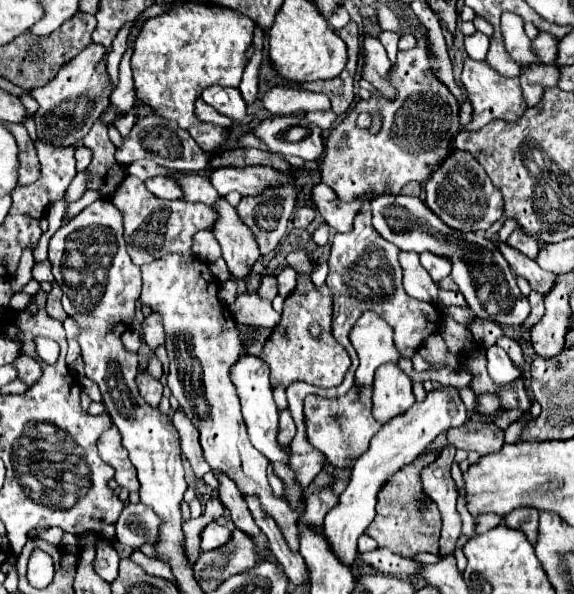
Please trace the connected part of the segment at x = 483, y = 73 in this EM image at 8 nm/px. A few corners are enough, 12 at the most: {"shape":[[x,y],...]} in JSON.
{"shape":[[464,61],[462,87],[476,131],[526,111],[518,77]]}

